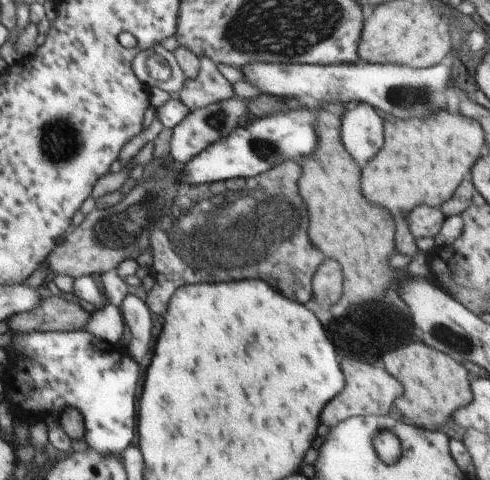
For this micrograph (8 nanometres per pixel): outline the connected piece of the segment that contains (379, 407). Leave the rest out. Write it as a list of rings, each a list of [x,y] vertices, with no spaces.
[[[343,357],[340,359],[341,369],[346,382],[344,390],[326,404],[320,422],[328,428],[340,424],[344,419],[350,417],[363,417],[366,415],[387,415],[394,401],[401,395],[403,386],[394,376],[390,376],[385,368],[376,368],[368,362],[360,362],[354,358]]]

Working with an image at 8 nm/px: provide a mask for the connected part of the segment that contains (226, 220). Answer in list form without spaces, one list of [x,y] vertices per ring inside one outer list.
[[[283,160],[274,168],[255,177],[234,178],[207,185],[193,185],[182,190],[182,196],[169,202],[159,223],[151,232],[153,264],[150,273],[155,279],[154,289],[148,292],[144,302],[152,314],[164,316],[170,300],[176,294],[178,286],[200,284],[200,282],[218,282],[222,280],[248,280],[252,276],[252,264],[258,264],[260,278],[264,278],[276,292],[284,292],[302,304],[312,298],[312,280],[317,268],[325,259],[325,254],[311,243],[306,225],[308,213],[305,202],[299,195],[297,182],[301,175],[301,166],[296,160]]]

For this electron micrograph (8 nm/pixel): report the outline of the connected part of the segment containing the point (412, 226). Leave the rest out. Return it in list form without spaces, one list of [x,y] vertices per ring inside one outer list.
[[[421,204],[410,209],[404,216],[408,225],[408,233],[414,238],[434,238],[446,220],[439,207]]]

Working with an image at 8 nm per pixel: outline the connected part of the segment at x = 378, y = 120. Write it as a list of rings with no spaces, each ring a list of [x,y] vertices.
[[[359,103],[342,114],[341,139],[346,150],[363,167],[384,144],[383,117],[372,105]]]

